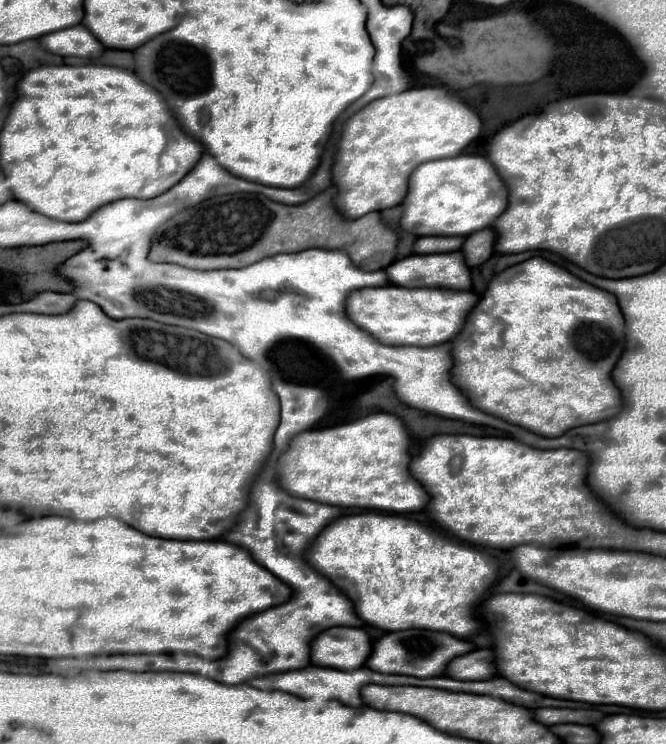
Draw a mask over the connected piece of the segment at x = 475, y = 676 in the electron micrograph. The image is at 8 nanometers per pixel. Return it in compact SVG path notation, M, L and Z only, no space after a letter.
M472 650L468 654L462 654L448 664L444 674L454 680L488 680L488 678L496 676L492 652L490 650Z

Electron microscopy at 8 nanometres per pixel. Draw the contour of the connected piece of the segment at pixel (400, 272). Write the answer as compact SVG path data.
M460 252L412 254L386 268L390 284L408 288L450 288L470 290L470 272Z

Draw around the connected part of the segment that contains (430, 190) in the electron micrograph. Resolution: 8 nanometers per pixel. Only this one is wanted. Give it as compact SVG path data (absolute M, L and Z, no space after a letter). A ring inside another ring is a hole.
M478 154L420 164L408 180L400 226L414 236L468 236L488 228L506 206L506 188L494 166ZM478 226L478 228L476 228Z

